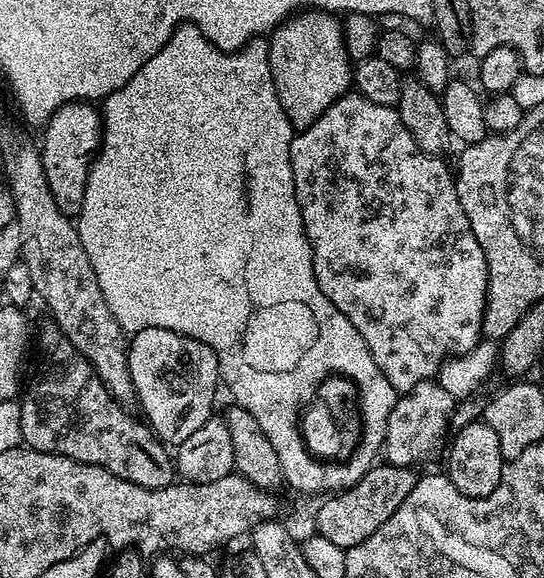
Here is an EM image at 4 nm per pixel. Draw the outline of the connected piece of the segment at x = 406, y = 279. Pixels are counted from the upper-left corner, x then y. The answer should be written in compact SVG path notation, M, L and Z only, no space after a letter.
M359 94L341 96L316 122L301 129L290 144L290 165L294 179L296 202L300 206L302 225L314 255L314 273L322 295L328 297L332 306L344 314L352 326L356 326L356 334L364 338L364 346L376 358L376 366L392 382L395 393L410 392L418 384L433 381L443 364L452 356L468 354L483 339L482 319L486 309L486 287L488 286L488 270L484 250L480 250L480 242L476 242L476 234L472 234L468 218L458 201L458 191L454 185L455 177L446 169L445 159L430 156L416 146L408 126L400 118L397 107L377 105Z

